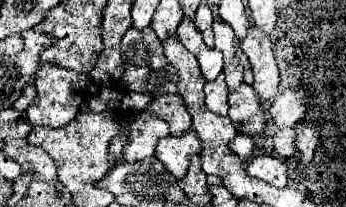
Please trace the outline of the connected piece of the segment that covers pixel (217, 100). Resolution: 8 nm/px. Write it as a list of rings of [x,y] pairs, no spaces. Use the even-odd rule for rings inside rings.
[[[220,74],[214,82],[206,82],[204,92],[206,92],[206,106],[216,114],[226,116],[228,114],[228,88],[224,82],[224,74]]]

